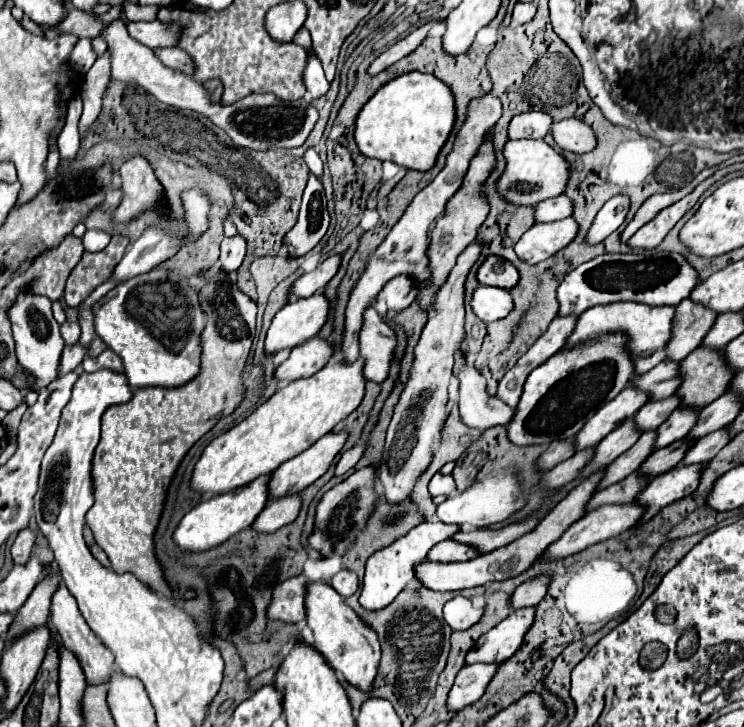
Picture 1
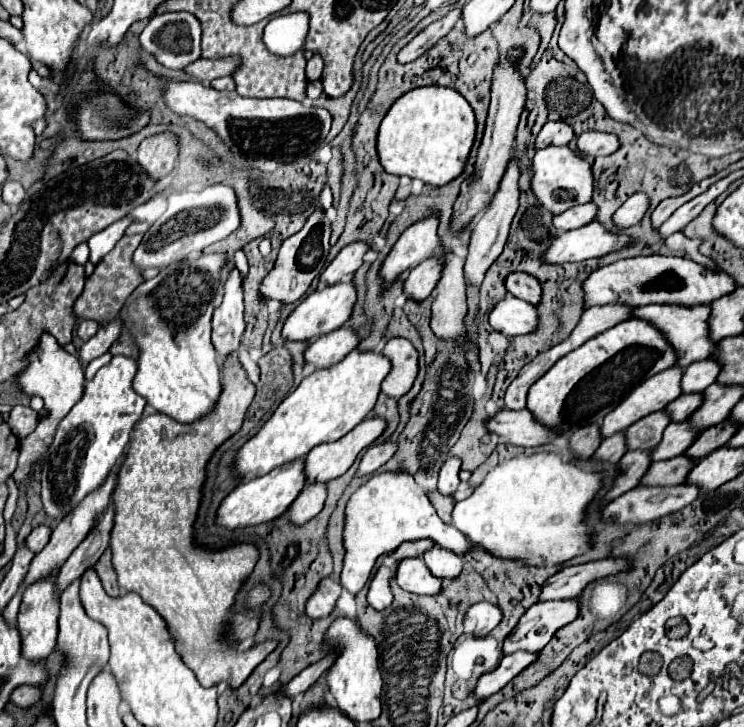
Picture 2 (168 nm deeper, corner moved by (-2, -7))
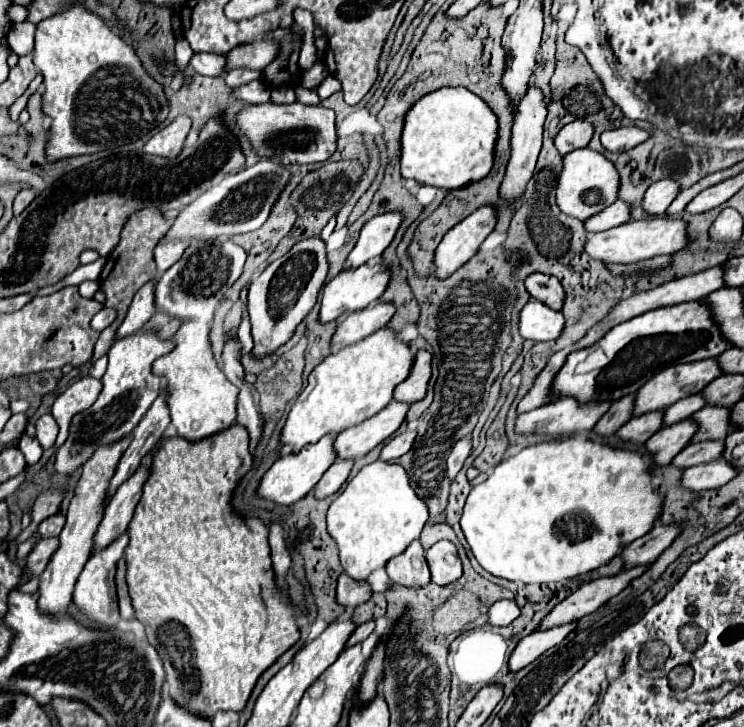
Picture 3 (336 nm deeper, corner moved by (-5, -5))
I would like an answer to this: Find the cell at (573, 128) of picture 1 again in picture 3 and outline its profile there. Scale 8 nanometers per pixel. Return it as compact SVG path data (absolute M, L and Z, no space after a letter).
M629 125L629 127L619 127L619 129L611 129L611 131L605 131L601 135L601 145L607 149L607 151L613 151L613 153L623 153L623 151L629 151L633 147L637 147L639 143L647 141L649 139L649 131L645 129L639 129L635 125Z

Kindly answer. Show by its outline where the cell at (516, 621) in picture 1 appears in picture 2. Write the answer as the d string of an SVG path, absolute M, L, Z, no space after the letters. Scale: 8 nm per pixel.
M546 601L532 605L518 621L514 631L504 641L504 655L516 651L538 653L552 635L566 623L578 617L578 603L572 601Z

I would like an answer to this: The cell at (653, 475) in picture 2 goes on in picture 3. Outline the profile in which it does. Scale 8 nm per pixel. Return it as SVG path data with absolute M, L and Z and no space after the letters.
M699 441L699 443L691 443L687 445L687 449L683 449L675 459L673 465L687 469L705 461L713 461L719 459L725 451L725 441Z

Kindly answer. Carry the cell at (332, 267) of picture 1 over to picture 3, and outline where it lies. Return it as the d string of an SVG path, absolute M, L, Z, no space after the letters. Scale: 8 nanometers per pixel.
M393 211L369 219L361 229L361 237L359 237L355 249L347 257L347 267L363 265L363 263L383 255L383 251L393 241L401 223L403 223L403 215L393 213Z

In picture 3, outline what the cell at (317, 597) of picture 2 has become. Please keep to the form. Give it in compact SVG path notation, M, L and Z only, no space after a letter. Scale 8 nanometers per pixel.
M341 573L339 585L337 585L337 601L341 601L341 605L357 607L357 605L369 601L371 595L373 595L373 591L367 581L357 581L357 579L349 577L347 573Z

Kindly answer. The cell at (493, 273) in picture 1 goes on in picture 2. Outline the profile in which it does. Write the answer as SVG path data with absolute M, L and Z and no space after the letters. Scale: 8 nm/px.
M510 273L506 275L504 279L504 287L510 295L518 297L518 299L524 299L532 305L538 303L540 299L540 287L538 287L538 281L532 279L530 275L526 273Z

